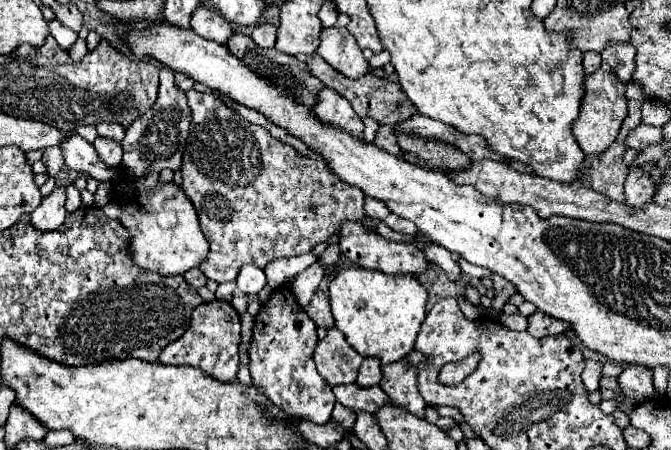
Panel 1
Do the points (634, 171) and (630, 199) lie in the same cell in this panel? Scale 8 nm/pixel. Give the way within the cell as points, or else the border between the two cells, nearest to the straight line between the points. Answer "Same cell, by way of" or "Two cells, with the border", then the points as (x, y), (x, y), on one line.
Same cell, by way of (631, 185)

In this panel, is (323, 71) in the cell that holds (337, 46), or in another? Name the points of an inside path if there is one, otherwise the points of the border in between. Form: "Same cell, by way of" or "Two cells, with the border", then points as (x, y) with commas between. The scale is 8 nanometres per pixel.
Two cells, with the border (316, 53), (335, 70), (348, 76), (348, 79), (359, 79), (368, 72)

